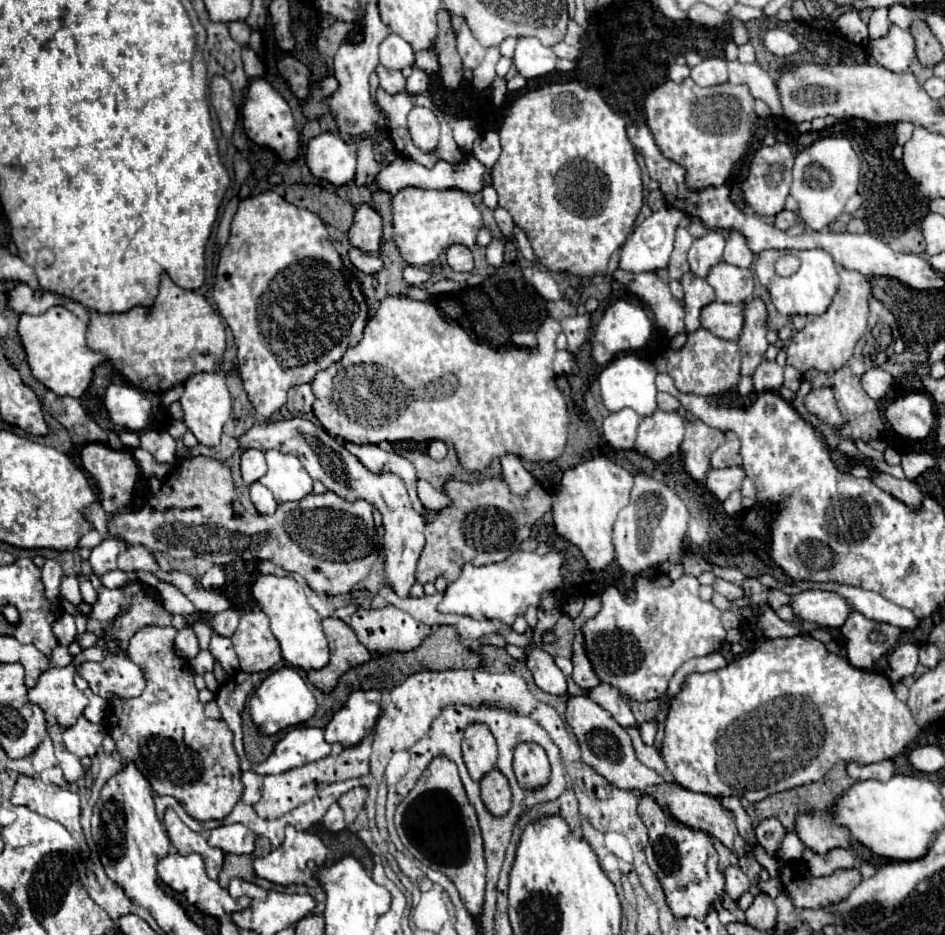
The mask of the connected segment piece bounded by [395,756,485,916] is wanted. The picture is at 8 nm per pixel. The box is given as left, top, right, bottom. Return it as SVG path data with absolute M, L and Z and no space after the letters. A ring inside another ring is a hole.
M435 756L431 760L415 788L397 806L395 828L403 846L427 868L443 872L457 886L467 910L479 916L485 900L483 840L475 808L467 800L457 766L449 758Z

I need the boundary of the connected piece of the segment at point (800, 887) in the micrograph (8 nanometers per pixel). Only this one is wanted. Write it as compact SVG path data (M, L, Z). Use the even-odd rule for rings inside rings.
M791 860L783 864L779 880L783 884L783 892L797 908L823 908L847 898L849 892L861 882L861 874L853 868L837 870L825 878L815 878L803 860Z

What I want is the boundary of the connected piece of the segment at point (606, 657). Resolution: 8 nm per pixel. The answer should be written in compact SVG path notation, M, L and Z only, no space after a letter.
M683 574L667 588L657 588L645 576L635 576L629 590L623 590L619 582L603 590L601 610L583 624L581 632L597 678L635 702L649 702L667 692L671 676L683 662L721 648L725 628L719 616L721 612L711 602L699 598L699 582L693 576Z

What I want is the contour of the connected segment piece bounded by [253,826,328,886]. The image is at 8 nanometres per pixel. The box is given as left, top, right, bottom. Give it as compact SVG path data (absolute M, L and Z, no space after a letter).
M287 826L285 829L285 842L273 850L271 854L263 856L263 858L257 858L253 862L253 868L255 868L255 874L259 878L265 878L273 884L281 884L281 886L287 886L287 884L307 884L311 886L311 876L305 874L306 864L308 862L315 862L317 866L324 866L327 860L327 847L319 840L319 836L311 834L311 832L297 832L295 828Z

